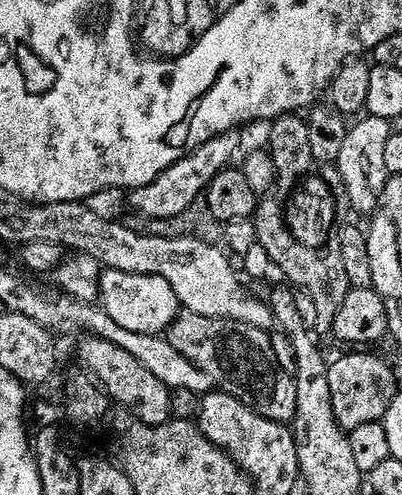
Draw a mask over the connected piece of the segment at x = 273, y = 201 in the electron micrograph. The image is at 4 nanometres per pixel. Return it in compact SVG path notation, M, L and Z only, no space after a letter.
M268 191L256 203L254 214L256 222L256 244L266 247L266 255L274 259L280 268L281 274L286 278L289 286L303 290L310 295L311 302L315 304L316 320L312 326L313 332L322 337L332 332L334 315L338 307L342 307L342 299L351 289L349 279L346 277L346 266L342 264L342 255L334 247L306 247L298 243L296 236L288 230L288 223L284 220L285 194Z

